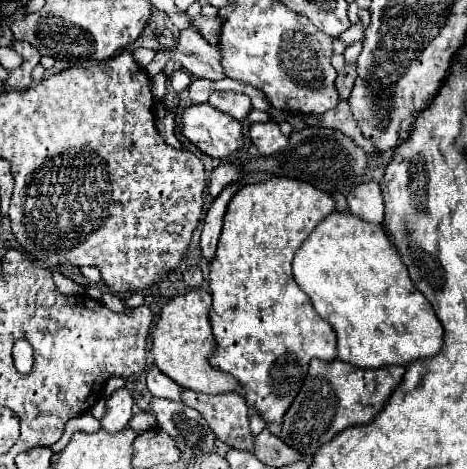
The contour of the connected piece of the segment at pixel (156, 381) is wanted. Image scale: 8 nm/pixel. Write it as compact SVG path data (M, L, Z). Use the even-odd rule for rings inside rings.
M151 368L147 372L147 388L155 398L167 398L167 400L175 400L181 402L181 394L183 388L179 384L175 384L169 376L165 376L159 368Z

